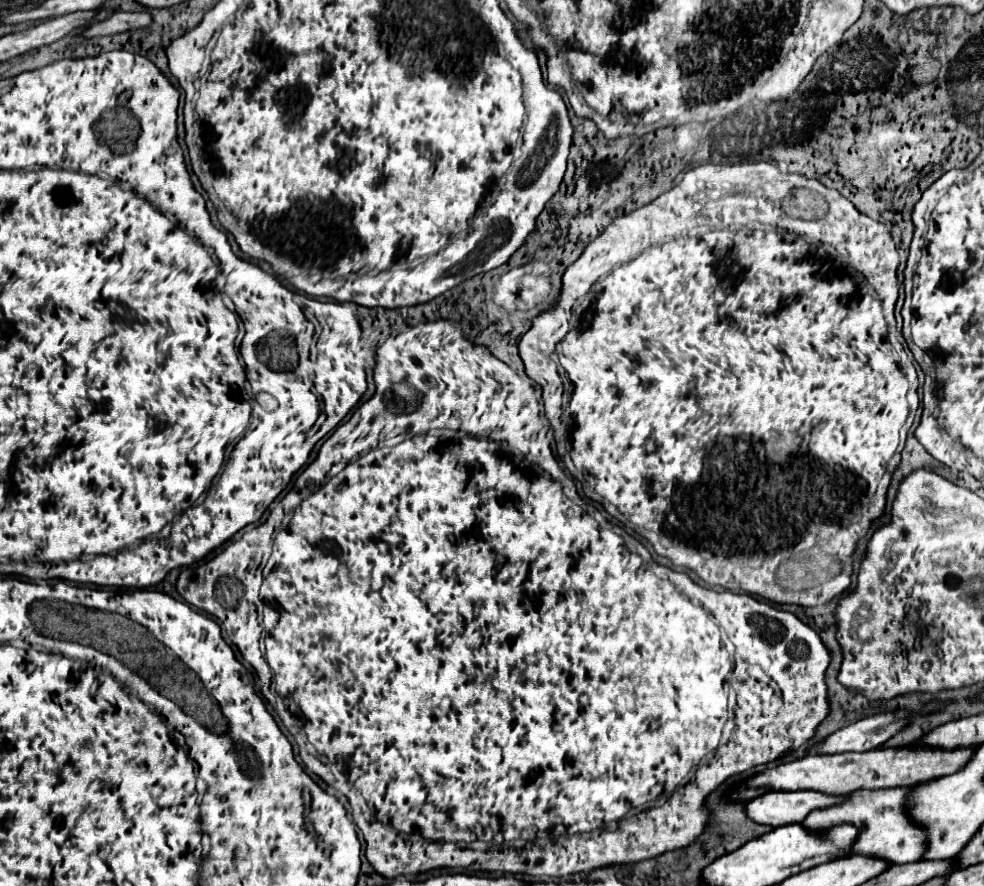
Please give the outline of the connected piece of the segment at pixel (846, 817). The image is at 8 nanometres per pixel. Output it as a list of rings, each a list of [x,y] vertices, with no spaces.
[[[910,788],[896,790],[876,790],[876,792],[854,792],[852,804],[842,804],[840,808],[824,808],[824,812],[810,812],[804,820],[804,828],[810,832],[826,832],[834,826],[852,824],[858,828],[858,838],[854,840],[848,856],[868,856],[892,864],[908,864],[920,860],[924,854],[924,832],[902,816],[902,804]]]

